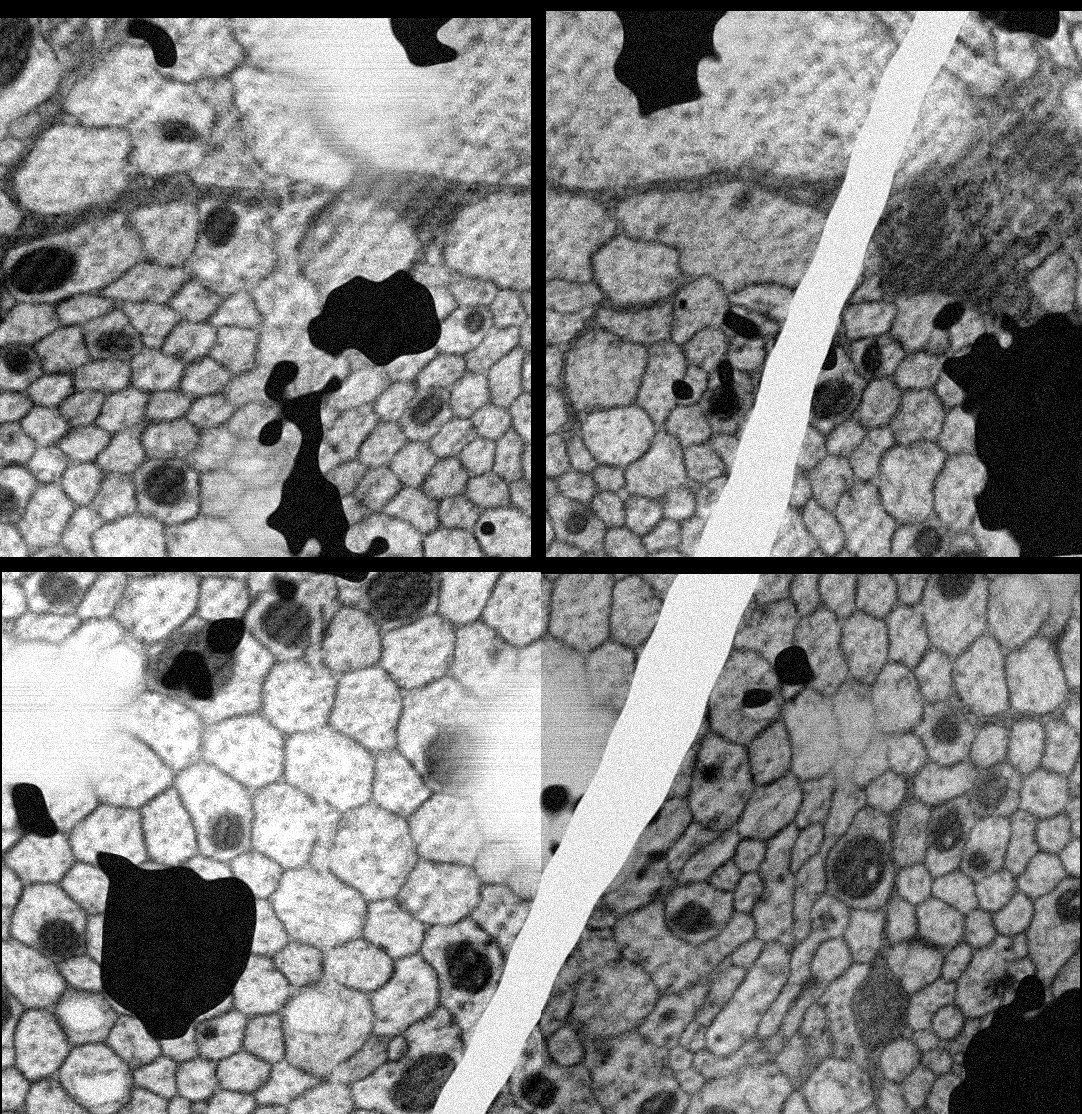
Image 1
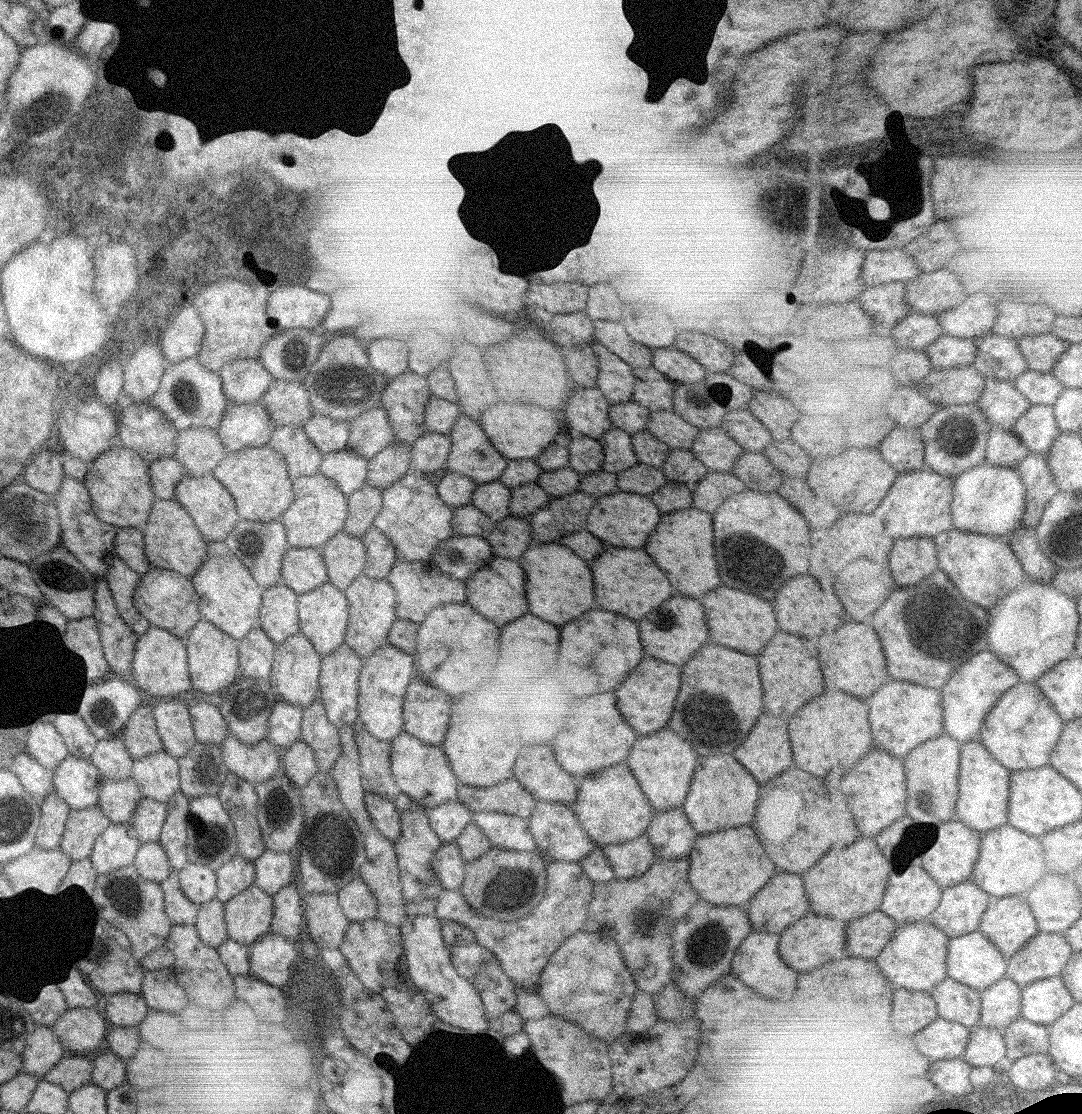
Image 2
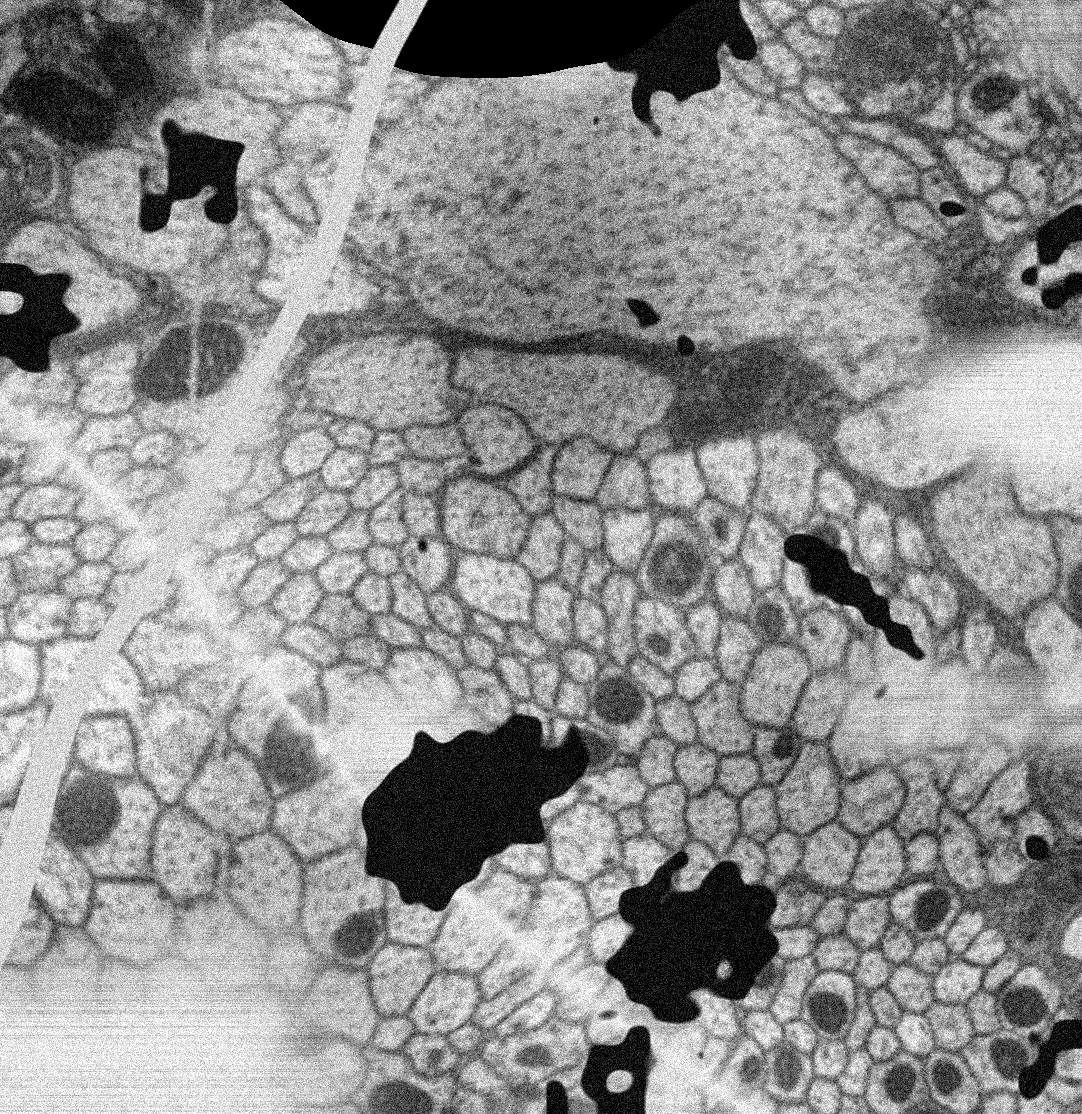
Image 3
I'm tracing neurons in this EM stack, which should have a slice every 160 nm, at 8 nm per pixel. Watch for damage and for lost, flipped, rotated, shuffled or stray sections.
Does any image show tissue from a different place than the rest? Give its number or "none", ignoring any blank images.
none

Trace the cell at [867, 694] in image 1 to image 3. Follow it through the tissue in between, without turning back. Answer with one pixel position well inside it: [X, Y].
[700, 871]

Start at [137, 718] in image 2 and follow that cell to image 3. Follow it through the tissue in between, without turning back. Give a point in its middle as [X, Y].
[898, 945]

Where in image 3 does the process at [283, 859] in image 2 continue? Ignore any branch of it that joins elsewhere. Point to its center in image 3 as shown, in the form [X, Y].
[763, 1026]

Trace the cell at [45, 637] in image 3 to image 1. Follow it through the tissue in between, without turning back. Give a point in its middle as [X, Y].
[168, 490]

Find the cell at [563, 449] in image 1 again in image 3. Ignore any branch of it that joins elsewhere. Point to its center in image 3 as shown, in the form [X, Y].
[451, 617]

